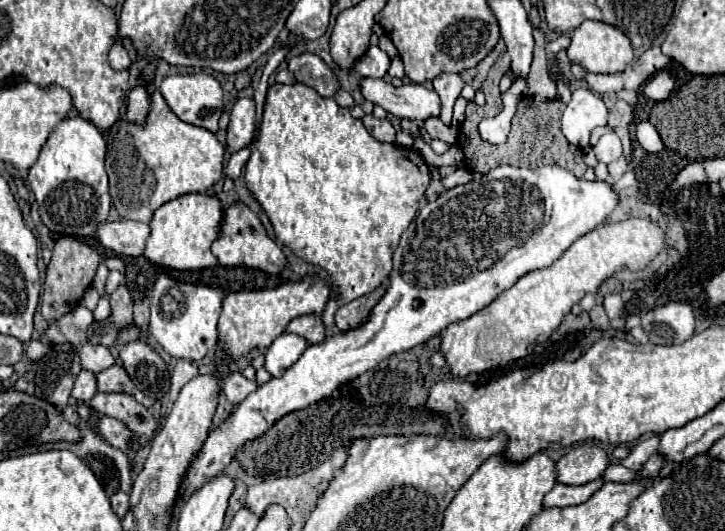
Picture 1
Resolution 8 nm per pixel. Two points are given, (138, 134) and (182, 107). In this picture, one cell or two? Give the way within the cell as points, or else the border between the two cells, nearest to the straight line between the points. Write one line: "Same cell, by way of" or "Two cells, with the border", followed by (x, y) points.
Two cells, with the border (159, 90), (171, 111), (181, 121), (196, 125), (197, 127), (203, 127), (203, 129), (207, 129), (207, 131), (215, 134)

